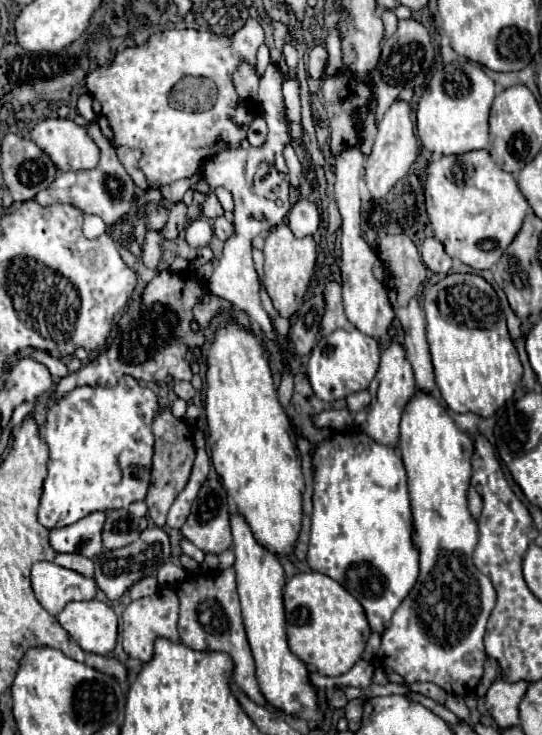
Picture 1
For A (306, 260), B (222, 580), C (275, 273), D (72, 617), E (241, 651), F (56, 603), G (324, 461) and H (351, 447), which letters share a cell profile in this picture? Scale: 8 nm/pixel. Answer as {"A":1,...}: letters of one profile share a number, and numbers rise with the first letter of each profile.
{"A":1,"B":2,"C":1,"D":3,"E":2,"F":4,"G":5,"H":5}

